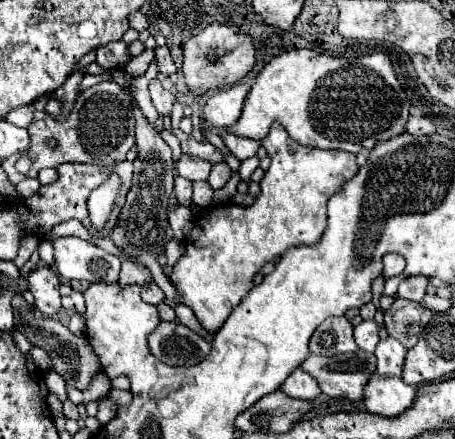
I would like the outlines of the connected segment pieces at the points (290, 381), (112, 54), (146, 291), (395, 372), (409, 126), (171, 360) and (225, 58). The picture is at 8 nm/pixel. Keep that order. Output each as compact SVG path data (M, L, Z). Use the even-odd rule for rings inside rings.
M296 368L286 378L286 382L280 386L280 390L292 398L302 398L302 400L312 400L312 398L320 396L320 392L322 392L318 388L318 382L308 372L304 372L302 368Z
M114 42L114 44L104 44L102 48L96 48L96 64L100 64L106 70L122 68L130 60L126 42Z
M154 281L145 283L142 285L141 297L144 302L150 302L150 304L160 304L160 302L164 302L164 292L156 286Z
M392 338L382 340L376 346L376 358L378 358L376 374L380 374L380 376L400 376L402 366L404 366L404 356L406 356L406 348L398 340L392 340Z
M412 116L408 122L406 122L406 132L408 134L414 134L414 136L424 136L424 134L434 134L436 132L436 126L430 118L424 118L424 116Z
M160 322L148 336L154 358L170 366L194 366L210 352L210 342L176 322Z
M210 24L198 36L190 38L184 46L184 64L182 72L186 78L186 86L196 96L204 96L206 92L230 88L238 80L242 80L254 66L254 46L250 36L242 34L236 26L228 24Z

